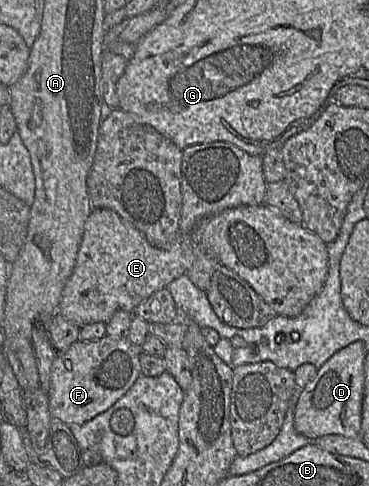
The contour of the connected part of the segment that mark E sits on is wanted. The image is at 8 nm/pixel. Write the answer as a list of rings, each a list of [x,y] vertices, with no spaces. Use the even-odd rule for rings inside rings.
[[[265,203],[239,206],[218,213],[202,221],[191,234],[179,234],[168,249],[152,246],[140,231],[114,211],[93,208],[84,223],[76,263],[62,291],[58,311],[78,327],[95,322],[107,323],[118,310],[133,313],[155,291],[166,288],[170,282],[186,274],[199,253],[210,253],[219,264],[245,280],[277,315],[289,318],[299,316],[320,293],[329,267],[327,244],[303,224],[289,221]]]

